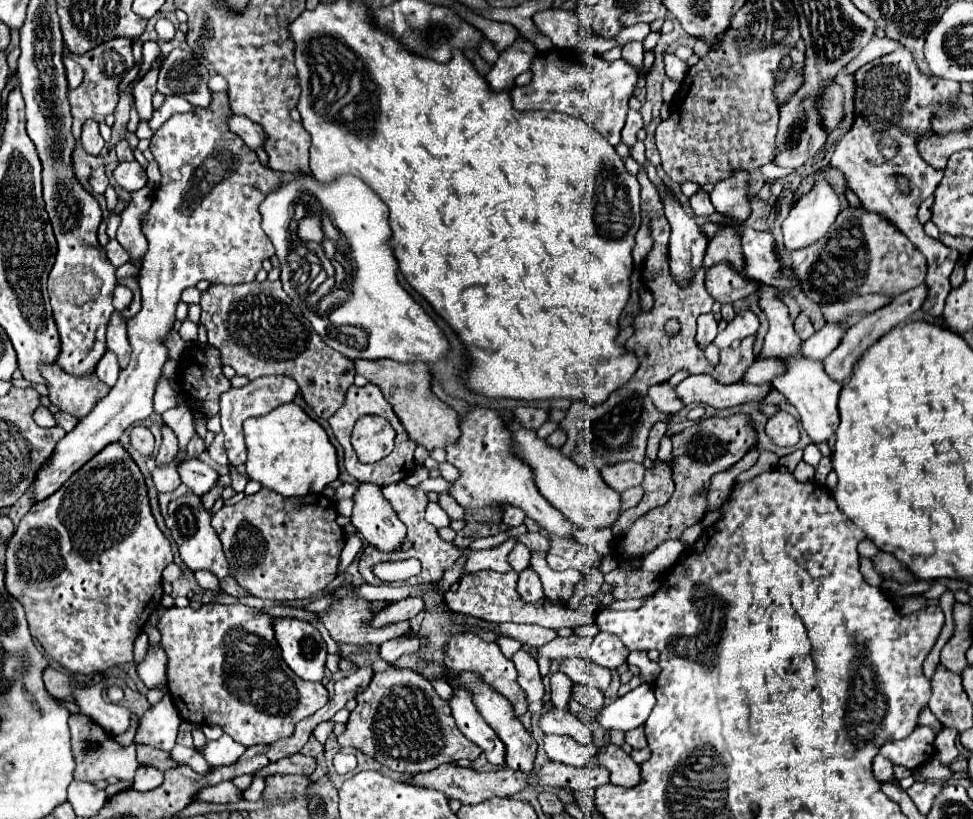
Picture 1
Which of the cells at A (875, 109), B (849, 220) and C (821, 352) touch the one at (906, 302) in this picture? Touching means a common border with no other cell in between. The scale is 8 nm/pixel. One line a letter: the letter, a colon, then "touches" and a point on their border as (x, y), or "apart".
A: touches (927, 295)
B: touches (908, 290)
C: touches (835, 347)

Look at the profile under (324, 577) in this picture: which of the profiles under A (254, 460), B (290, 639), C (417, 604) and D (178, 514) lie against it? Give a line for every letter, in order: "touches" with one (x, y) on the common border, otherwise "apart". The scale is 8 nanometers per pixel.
A: touches (289, 496)
B: apart
C: apart
D: touches (221, 544)

